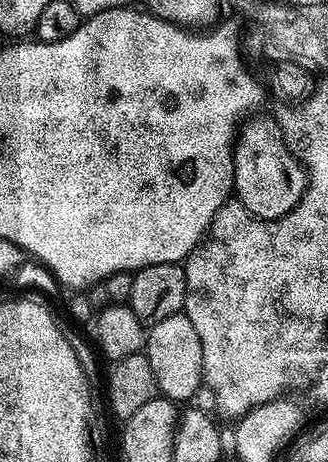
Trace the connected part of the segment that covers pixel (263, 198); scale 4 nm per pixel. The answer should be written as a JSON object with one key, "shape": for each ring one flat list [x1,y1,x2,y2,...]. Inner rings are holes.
{"shape":[[275,117,259,118,252,120,257,122,249,121,236,137,234,194,254,217,273,222,285,218,302,200,308,186,308,171,290,152,279,121]]}

